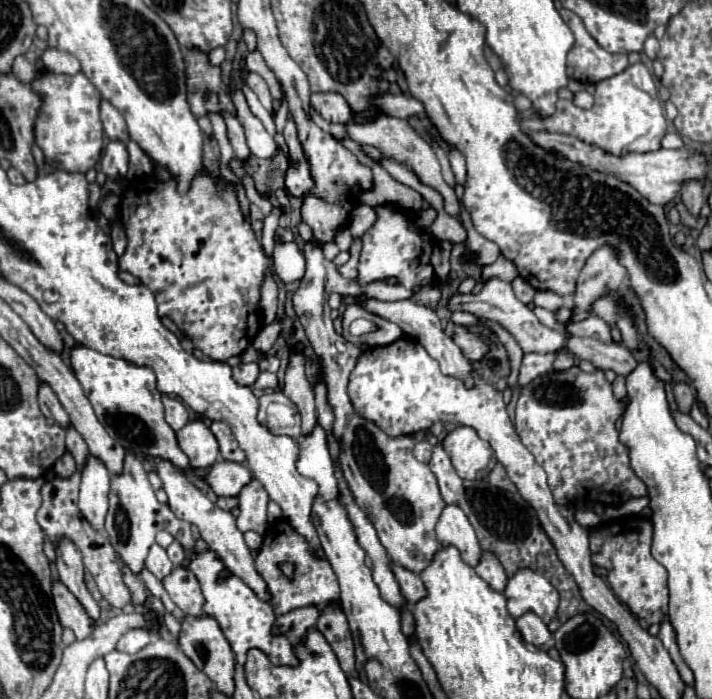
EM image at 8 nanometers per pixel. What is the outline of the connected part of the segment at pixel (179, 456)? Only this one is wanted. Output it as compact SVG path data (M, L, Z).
M76 346L72 350L72 368L100 424L114 442L126 450L132 448L132 452L140 452L142 456L168 460L180 470L190 470L188 456L180 450L174 430L164 420L164 406L160 392L156 390L156 376L150 368L140 368L132 362L100 354L86 346Z

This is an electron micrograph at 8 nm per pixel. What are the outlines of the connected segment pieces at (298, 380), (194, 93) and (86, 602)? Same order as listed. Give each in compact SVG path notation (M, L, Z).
M296 342L292 352L290 352L290 360L288 360L288 368L286 368L286 376L284 376L284 390L282 390L300 410L302 416L302 434L312 434L314 426L316 426L316 408L314 408L314 392L312 392L312 384L308 382L306 374L304 374L304 344Z
M186 50L186 98L190 102L190 110L196 118L206 116L208 112L228 112L236 116L236 108L232 104L232 94L228 86L222 82L220 66L212 66L208 54L202 50Z
M66 538L60 542L58 552L56 552L56 568L58 568L60 582L78 598L78 602L82 602L82 608L86 610L86 614L90 614L90 618L94 618L94 622L98 622L100 620L100 606L86 590L82 554Z

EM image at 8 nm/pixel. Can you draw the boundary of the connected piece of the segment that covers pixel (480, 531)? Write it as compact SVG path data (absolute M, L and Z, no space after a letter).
M440 444L434 446L434 454L432 454L432 460L430 460L430 470L438 478L438 486L440 486L444 502L446 504L456 504L464 510L464 514L468 516L470 524L476 530L476 536L478 536L478 542L480 542L482 550L492 552L500 560L508 578L514 576L522 568L530 568L530 570L542 574L544 578L548 578L550 584L560 594L560 608L558 608L558 620L560 622L566 622L568 618L572 618L576 614L582 614L582 612L594 612L582 600L576 582L566 572L562 562L558 560L556 550L554 550L550 538L546 536L546 532L542 530L534 508L518 492L502 492L498 488L492 488L486 480L470 482L470 480L460 478L456 474L456 470L452 468L448 454L444 452L444 448Z

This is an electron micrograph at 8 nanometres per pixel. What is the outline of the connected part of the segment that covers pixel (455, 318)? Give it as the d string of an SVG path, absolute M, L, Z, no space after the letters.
M452 312L450 320L452 320L454 324L462 324L462 326L468 326L468 328L478 324L478 318L476 318L474 314L468 314L468 312Z

